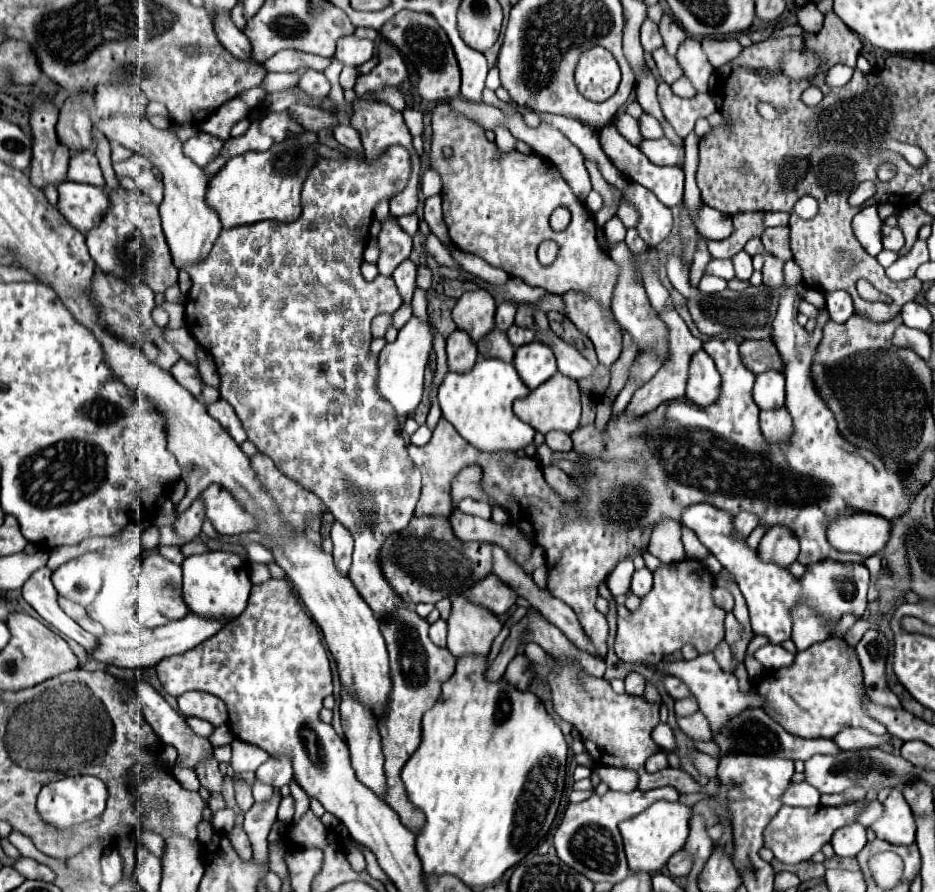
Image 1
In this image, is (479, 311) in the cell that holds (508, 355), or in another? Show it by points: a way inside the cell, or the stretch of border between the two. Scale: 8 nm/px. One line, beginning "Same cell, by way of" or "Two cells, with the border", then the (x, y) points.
Two cells, with the border (475, 342), (478, 342), (480, 339), (482, 339), (482, 337), (485, 337), (488, 333), (491, 333), (495, 328)

